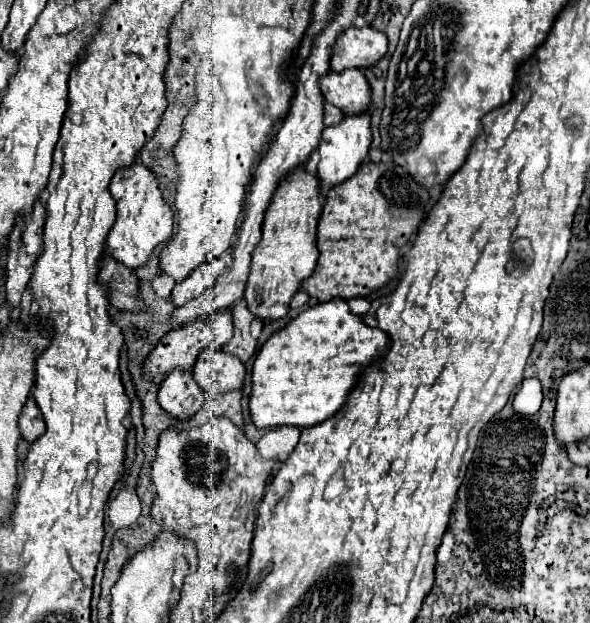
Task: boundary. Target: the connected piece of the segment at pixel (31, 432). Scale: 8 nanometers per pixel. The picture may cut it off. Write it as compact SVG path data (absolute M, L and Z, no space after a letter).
M32 398L26 400L24 404L24 410L18 418L18 426L20 426L20 432L22 436L28 440L28 442L34 442L38 436L44 434L46 430L46 424L44 424L44 418L36 406L36 402Z

